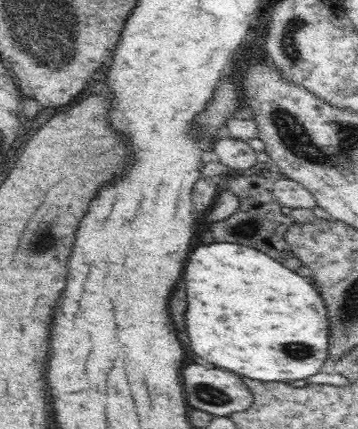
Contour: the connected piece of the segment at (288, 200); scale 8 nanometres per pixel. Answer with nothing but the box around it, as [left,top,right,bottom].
[272,175,317,209]

